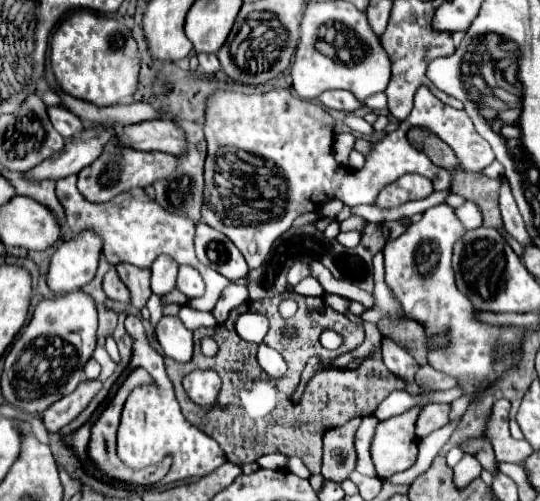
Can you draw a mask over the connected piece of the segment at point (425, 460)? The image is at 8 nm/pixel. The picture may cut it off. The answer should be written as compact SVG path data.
M457 421L441 427L439 431L431 433L431 435L427 435L427 437L423 437L423 439L419 441L419 457L417 457L417 463L415 463L411 469L403 471L401 477L399 477L399 475L393 475L393 477L387 479L387 481L395 483L395 485L409 485L419 473L423 473L423 471L431 465L431 461L435 459L435 455L439 453L439 449L447 443L447 439L451 437L451 433L453 433L455 427L457 427Z

